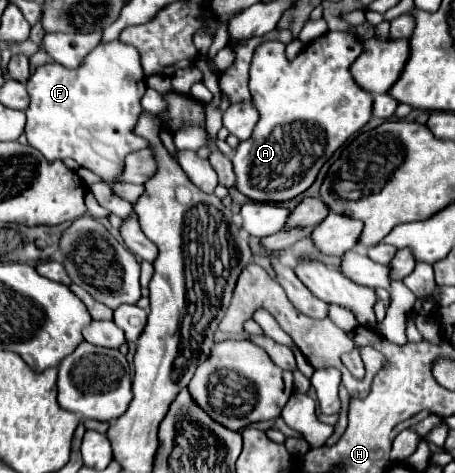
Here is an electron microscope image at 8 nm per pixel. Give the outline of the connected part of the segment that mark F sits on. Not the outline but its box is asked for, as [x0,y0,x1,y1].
[24,41,146,181]

